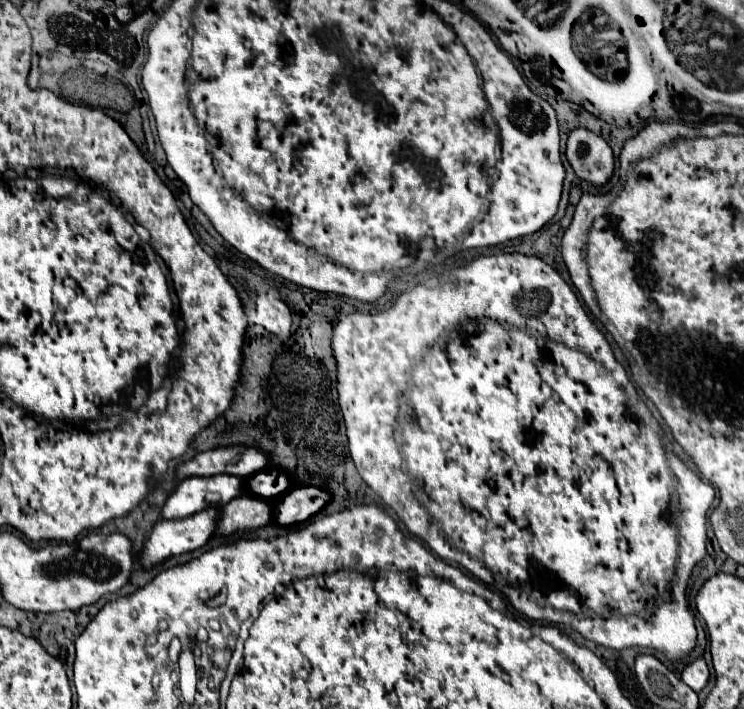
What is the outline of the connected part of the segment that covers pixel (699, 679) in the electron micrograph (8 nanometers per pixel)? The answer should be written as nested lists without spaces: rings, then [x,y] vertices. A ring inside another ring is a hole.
[[[697,657],[695,661],[691,661],[683,673],[681,673],[681,679],[685,685],[689,685],[695,693],[699,693],[707,681],[709,681],[709,669],[707,669],[707,663],[703,657]]]

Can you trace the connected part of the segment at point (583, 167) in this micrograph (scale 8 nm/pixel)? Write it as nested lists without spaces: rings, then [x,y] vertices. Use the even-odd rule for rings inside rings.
[[[573,129],[565,149],[567,161],[581,181],[593,187],[601,187],[613,177],[613,151],[595,133],[587,129]]]

